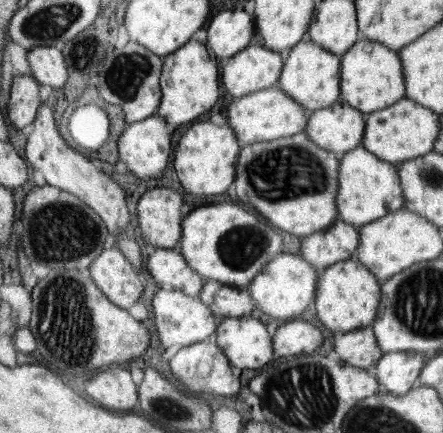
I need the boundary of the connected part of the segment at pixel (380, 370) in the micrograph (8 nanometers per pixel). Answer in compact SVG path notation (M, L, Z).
M402 351L383 353L373 371L389 393L403 395L414 386L414 382L418 382L418 374L423 368L424 353Z

